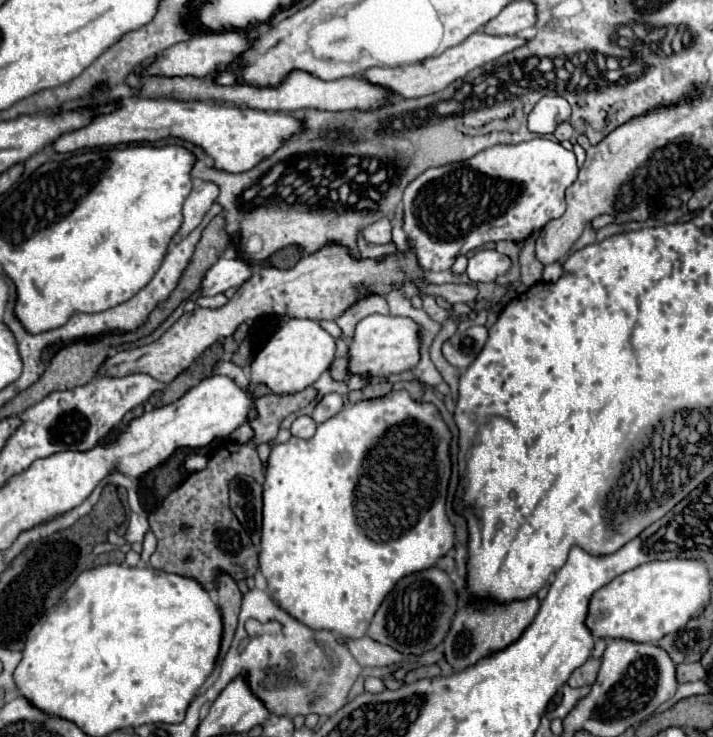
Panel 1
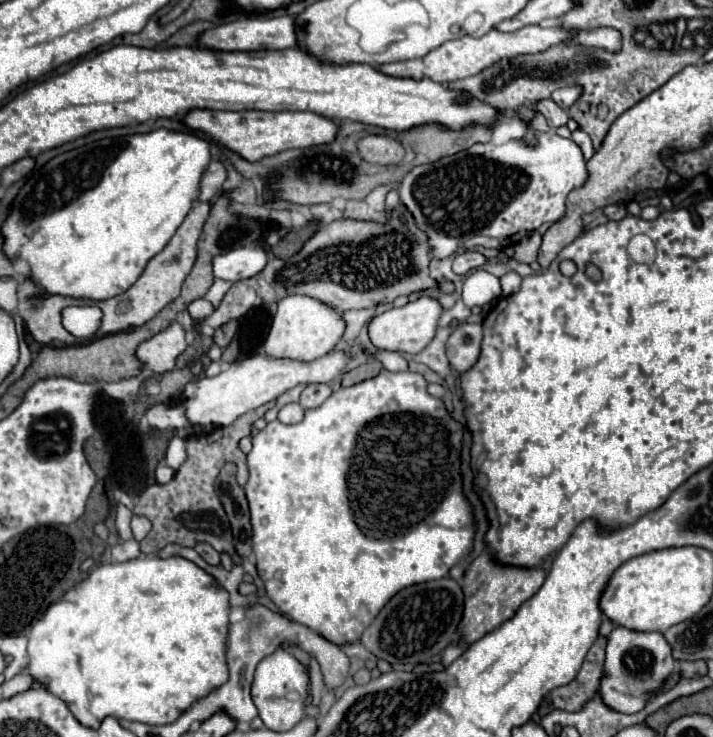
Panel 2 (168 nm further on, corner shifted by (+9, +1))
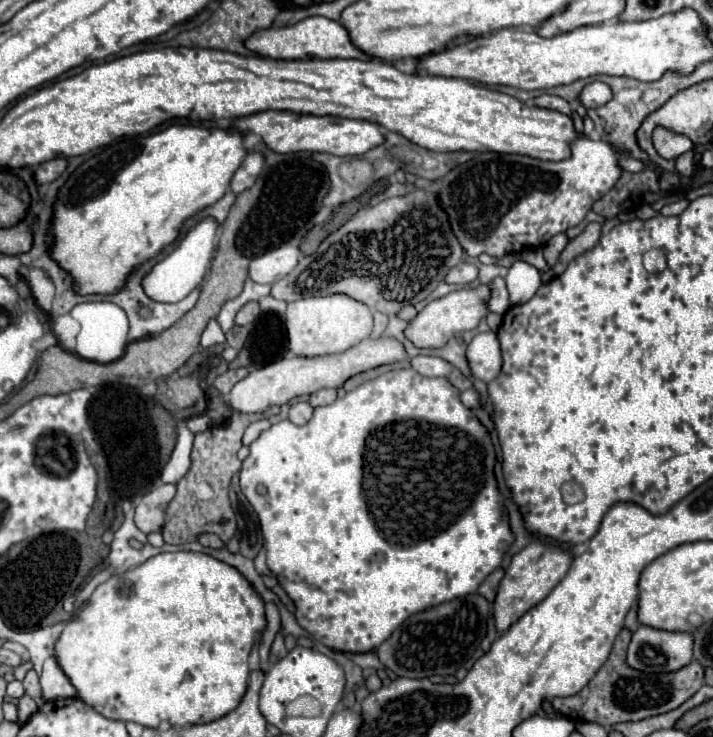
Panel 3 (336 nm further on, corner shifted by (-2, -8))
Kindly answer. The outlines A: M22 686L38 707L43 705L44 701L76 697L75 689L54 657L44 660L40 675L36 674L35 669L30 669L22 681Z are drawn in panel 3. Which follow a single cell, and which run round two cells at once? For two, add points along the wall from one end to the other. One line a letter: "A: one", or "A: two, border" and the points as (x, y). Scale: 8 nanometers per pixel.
A: two, border (38, 675), (40, 696), (44, 700)

